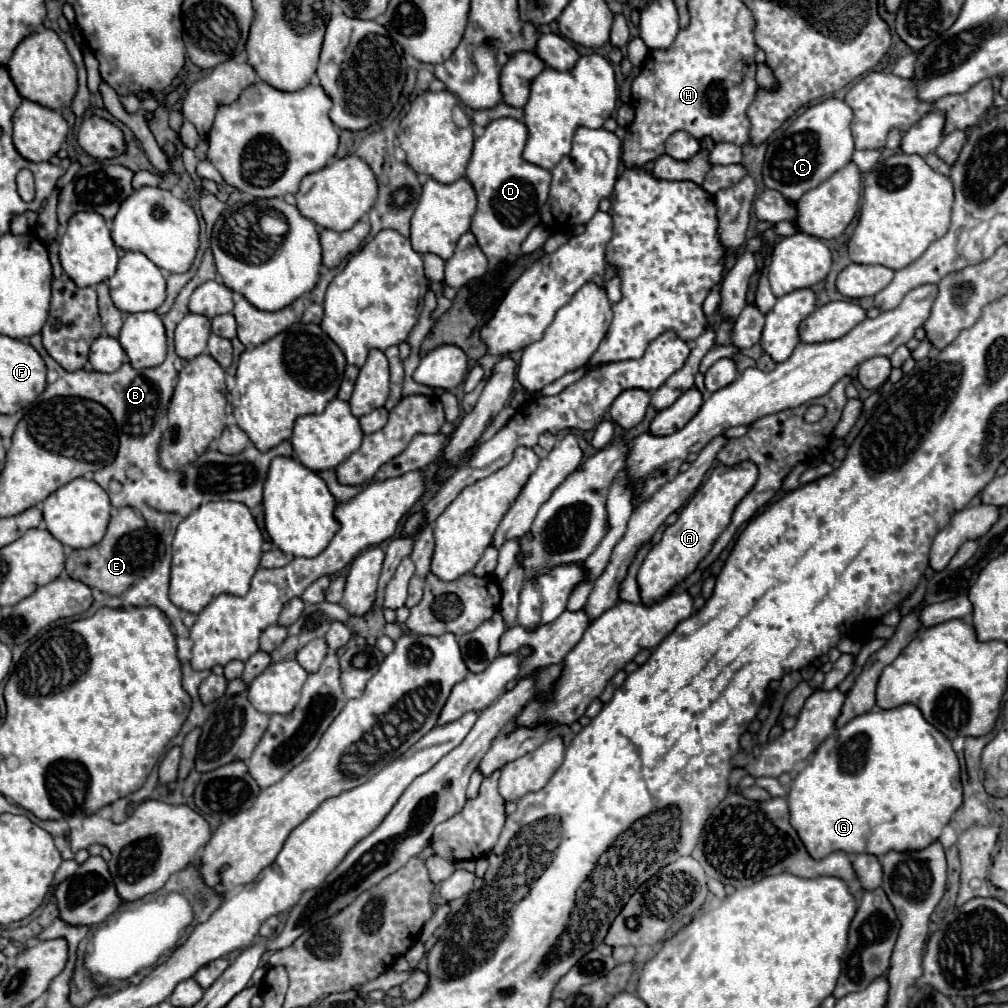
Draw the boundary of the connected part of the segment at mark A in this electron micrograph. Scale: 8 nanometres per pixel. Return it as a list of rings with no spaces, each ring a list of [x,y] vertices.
[[[740,462],[730,468],[718,464],[712,470],[708,480],[696,490],[692,500],[680,510],[678,520],[664,530],[662,540],[656,546],[652,546],[652,550],[644,558],[638,570],[640,598],[644,606],[652,606],[660,598],[668,596],[678,584],[682,584],[698,568],[704,556],[712,550],[716,538],[730,524],[736,504],[752,490],[756,478],[758,478],[758,470],[752,462]]]

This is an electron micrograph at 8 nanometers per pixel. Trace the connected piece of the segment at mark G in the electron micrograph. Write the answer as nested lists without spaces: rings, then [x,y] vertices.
[[[914,704],[892,710],[866,712],[856,716],[832,736],[828,736],[802,772],[794,778],[788,792],[790,824],[796,828],[802,844],[814,860],[832,852],[874,854],[882,856],[890,850],[924,850],[936,842],[942,828],[962,804],[962,782],[958,756],[948,738],[928,724]]]

